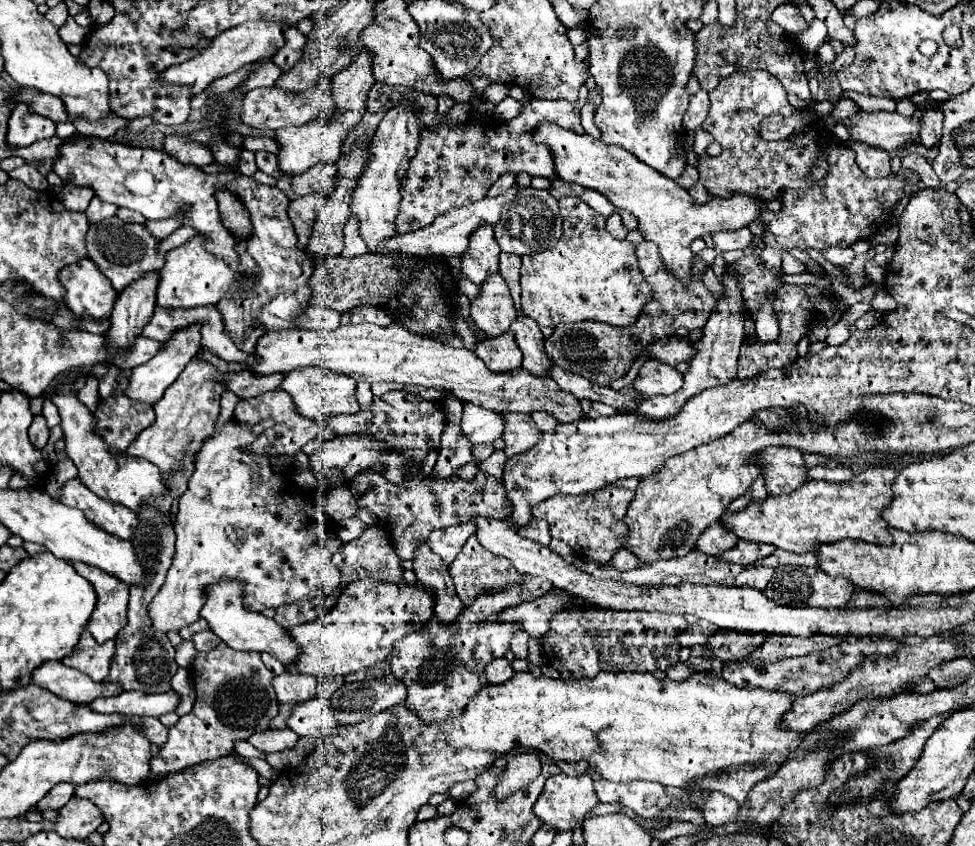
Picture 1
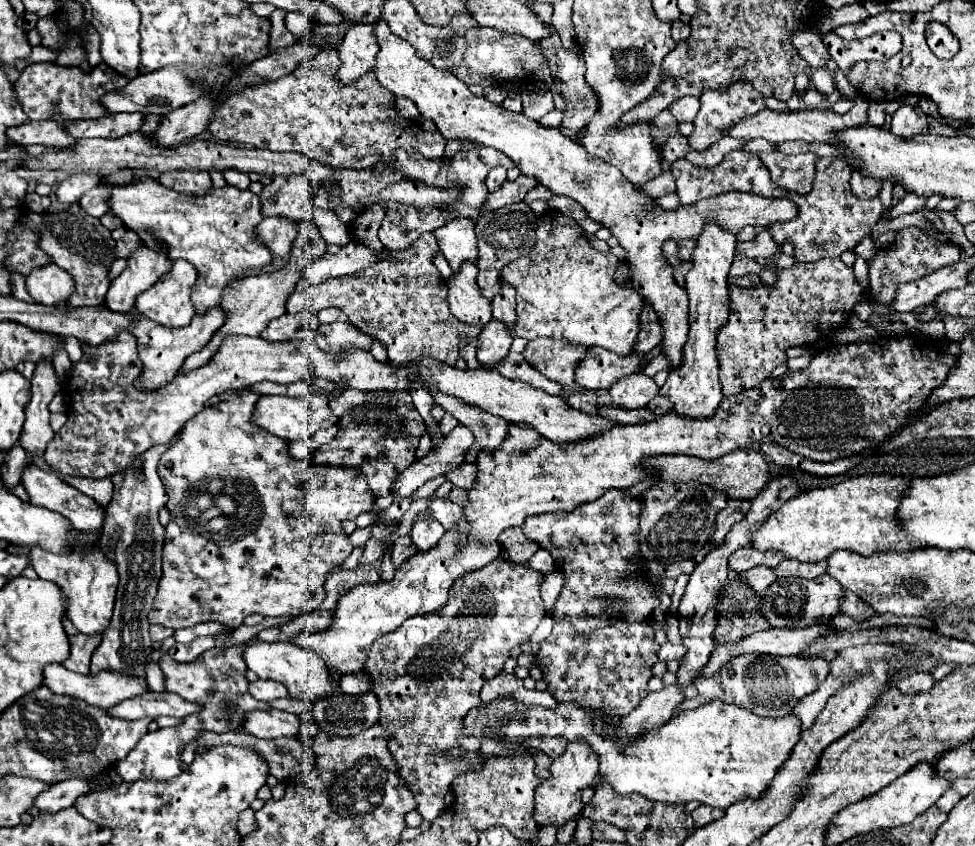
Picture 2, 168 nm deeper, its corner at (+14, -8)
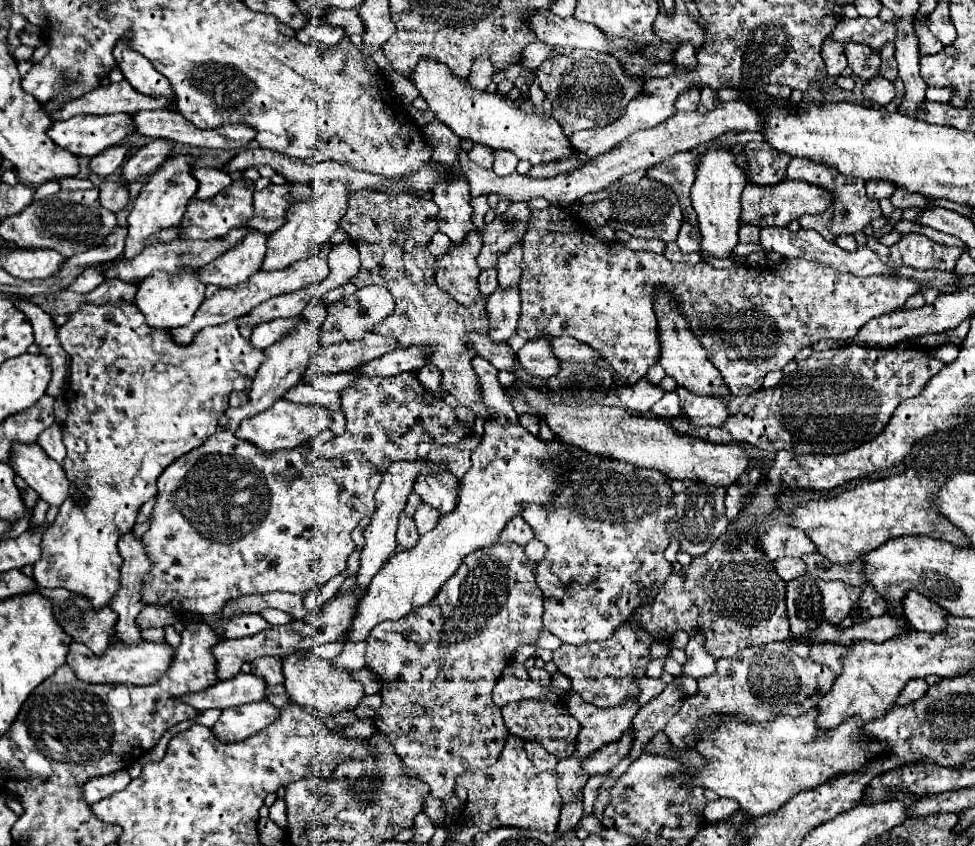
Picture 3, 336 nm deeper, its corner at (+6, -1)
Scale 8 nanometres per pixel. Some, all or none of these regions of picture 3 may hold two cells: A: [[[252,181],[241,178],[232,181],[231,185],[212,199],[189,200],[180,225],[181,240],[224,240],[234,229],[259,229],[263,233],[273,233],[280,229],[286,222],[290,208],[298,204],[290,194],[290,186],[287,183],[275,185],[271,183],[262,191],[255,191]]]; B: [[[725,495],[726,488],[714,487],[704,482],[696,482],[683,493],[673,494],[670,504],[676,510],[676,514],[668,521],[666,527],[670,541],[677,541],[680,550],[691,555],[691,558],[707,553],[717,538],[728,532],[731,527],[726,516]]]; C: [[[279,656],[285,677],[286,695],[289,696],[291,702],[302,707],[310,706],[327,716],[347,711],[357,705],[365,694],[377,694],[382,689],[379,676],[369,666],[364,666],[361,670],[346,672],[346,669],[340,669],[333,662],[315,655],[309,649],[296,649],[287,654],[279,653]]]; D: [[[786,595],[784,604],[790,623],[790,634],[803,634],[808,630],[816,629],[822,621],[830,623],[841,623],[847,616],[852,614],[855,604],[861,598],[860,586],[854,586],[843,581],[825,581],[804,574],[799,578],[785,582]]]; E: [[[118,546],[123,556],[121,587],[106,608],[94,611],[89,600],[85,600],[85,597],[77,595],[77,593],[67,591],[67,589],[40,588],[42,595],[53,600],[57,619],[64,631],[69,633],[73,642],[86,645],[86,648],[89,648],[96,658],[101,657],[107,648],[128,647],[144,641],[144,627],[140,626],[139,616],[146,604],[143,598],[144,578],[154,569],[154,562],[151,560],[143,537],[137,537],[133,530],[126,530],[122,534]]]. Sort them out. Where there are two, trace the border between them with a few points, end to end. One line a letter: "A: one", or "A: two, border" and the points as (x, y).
A: two, border (256, 191), (252, 195), (253, 214), (248, 221), (250, 227)
B: one
C: two, border (350, 672), (359, 683), (366, 693)
D: one
E: two, border (107, 606), (115, 616), (110, 630), (108, 642), (110, 646)

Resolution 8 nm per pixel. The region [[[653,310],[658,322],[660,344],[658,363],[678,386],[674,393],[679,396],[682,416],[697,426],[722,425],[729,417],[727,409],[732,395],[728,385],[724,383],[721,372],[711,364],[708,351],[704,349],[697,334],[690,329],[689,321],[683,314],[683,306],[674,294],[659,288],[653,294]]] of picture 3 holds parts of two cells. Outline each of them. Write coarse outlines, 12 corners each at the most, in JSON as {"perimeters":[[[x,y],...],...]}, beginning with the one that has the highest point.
{"perimeters":[[[653,294],[658,363],[696,395],[732,398],[676,296]],[[676,387],[682,416],[697,426],[729,417],[725,397]]]}

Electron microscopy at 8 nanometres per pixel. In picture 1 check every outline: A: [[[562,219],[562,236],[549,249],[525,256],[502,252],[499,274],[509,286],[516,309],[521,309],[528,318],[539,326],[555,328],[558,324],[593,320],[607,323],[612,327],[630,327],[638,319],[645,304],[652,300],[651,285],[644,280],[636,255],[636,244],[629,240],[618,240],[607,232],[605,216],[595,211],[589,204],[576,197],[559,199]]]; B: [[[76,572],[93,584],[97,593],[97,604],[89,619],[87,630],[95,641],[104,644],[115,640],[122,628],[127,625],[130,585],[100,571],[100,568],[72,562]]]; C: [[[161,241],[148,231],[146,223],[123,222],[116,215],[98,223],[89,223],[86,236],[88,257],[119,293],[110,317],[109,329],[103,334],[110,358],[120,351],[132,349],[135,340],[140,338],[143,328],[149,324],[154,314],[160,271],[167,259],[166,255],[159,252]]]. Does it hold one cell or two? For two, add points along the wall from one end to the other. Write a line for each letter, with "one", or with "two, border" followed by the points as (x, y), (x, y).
A: two, border (522, 257), (519, 269), (520, 308)
B: one
C: two, border (159, 273), (157, 271), (146, 273), (135, 279), (119, 293)

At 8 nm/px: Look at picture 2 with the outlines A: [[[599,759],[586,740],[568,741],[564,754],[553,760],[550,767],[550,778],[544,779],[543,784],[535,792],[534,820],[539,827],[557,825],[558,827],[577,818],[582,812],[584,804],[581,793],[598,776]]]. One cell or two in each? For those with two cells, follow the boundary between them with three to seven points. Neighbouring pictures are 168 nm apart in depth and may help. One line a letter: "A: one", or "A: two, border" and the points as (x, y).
A: one

